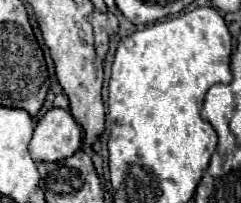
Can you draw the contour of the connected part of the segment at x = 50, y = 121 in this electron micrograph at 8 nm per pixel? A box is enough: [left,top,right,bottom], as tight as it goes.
[30,109,82,161]

